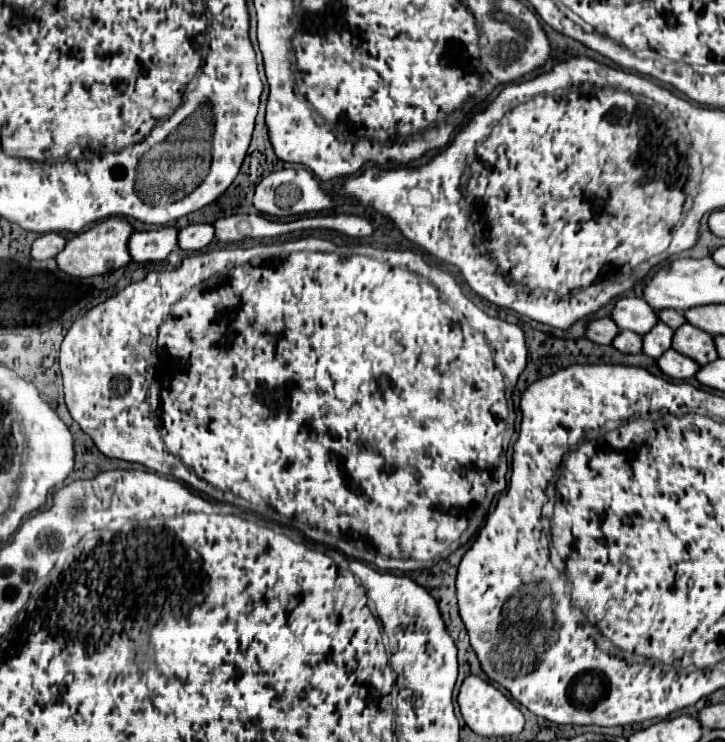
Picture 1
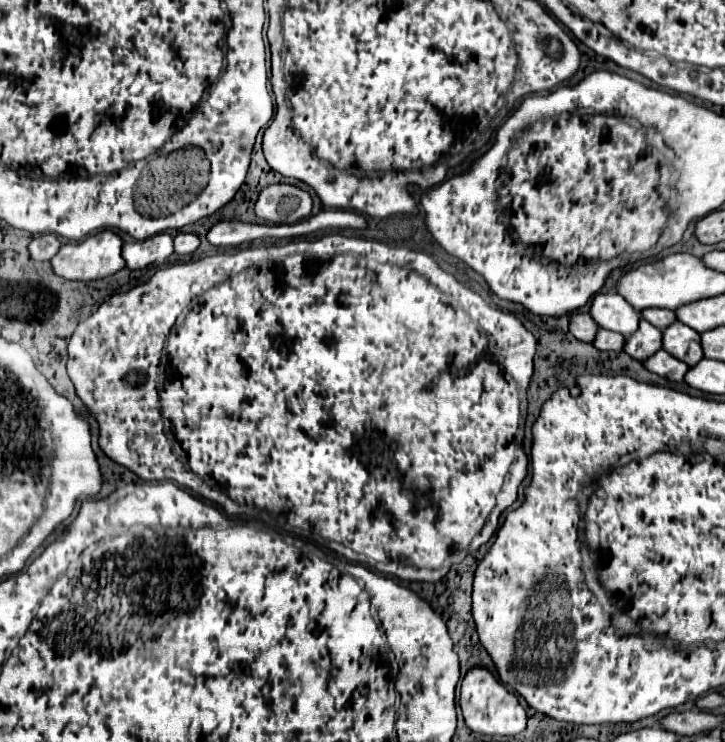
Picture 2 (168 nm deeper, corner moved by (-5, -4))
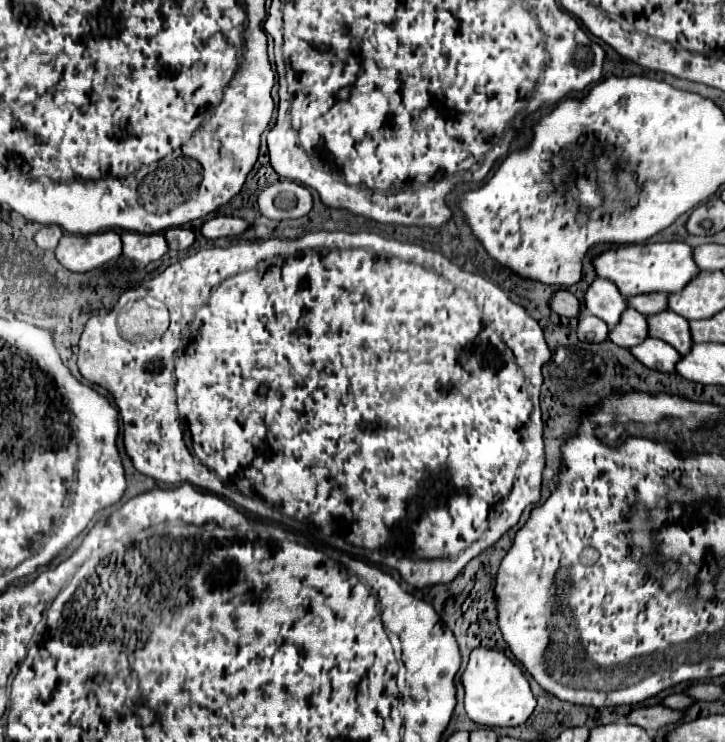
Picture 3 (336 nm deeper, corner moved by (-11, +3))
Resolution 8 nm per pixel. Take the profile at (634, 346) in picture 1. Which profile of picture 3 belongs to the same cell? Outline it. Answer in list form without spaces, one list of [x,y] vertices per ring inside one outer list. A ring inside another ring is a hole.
[[[584,316],[578,324],[578,338],[584,342],[604,342],[608,340],[610,326],[596,316]]]

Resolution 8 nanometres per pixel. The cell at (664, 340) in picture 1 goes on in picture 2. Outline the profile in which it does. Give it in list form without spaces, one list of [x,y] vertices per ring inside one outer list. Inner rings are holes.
[[[642,319],[640,327],[630,337],[626,337],[624,351],[634,359],[644,361],[652,353],[656,353],[660,347],[662,347],[662,331]]]

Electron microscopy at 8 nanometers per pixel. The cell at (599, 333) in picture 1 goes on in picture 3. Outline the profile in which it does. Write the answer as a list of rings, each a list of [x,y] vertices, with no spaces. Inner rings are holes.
[[[558,290],[552,298],[552,310],[560,316],[566,316],[566,318],[576,318],[580,314],[580,302],[574,294],[566,292],[566,290]]]

